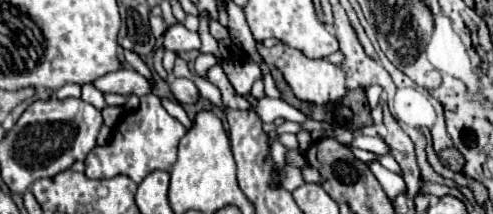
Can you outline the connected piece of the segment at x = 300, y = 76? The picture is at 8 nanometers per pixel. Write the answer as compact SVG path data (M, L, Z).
M283 42L273 46L273 48L265 48L265 46L257 44L257 48L259 48L261 56L265 58L265 62L269 66L277 66L283 72L293 94L301 100L307 100L307 102L313 102L313 104L329 104L329 102L341 100L349 92L347 84L345 84L345 72L337 64L331 64L327 60L311 60L301 50L291 48Z

